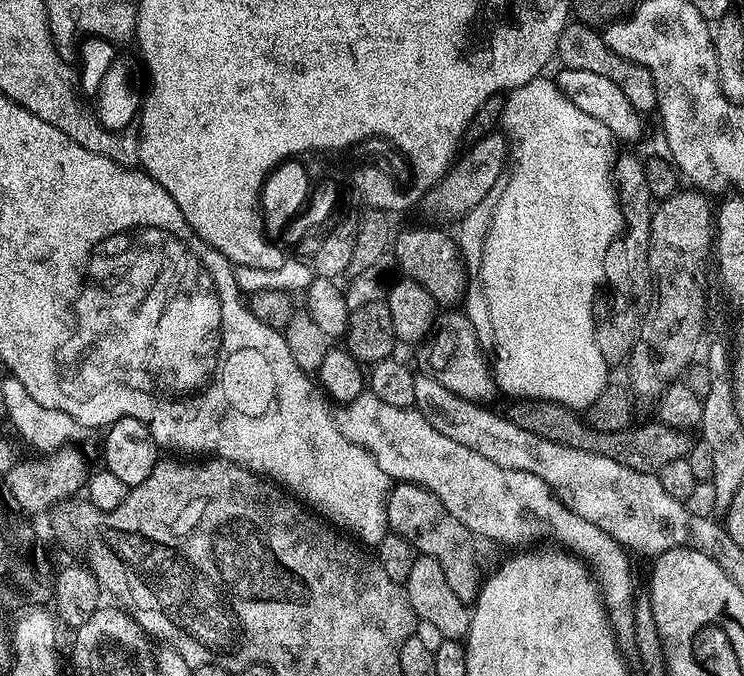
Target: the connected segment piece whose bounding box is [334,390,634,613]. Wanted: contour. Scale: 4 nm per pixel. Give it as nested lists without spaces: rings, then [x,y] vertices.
[[[365,390],[354,402],[337,407],[334,419],[338,431],[350,438],[350,442],[368,451],[374,462],[382,466],[389,481],[420,484],[423,488],[429,488],[446,506],[446,510],[450,510],[450,514],[454,514],[454,518],[458,518],[458,522],[472,532],[473,537],[485,536],[488,540],[501,540],[504,544],[512,544],[515,540],[534,540],[548,534],[557,536],[558,539],[573,544],[568,546],[575,549],[581,557],[600,564],[598,576],[604,585],[605,603],[613,613],[627,613],[631,609],[634,591],[632,592],[632,564],[628,561],[629,553],[613,536],[606,534],[606,530],[594,526],[594,522],[586,522],[586,518],[578,518],[578,514],[569,510],[553,494],[550,486],[546,486],[546,482],[538,478],[538,474],[526,474],[526,470],[506,470],[494,466],[494,462],[482,458],[482,454],[474,454],[470,446],[462,446],[451,438],[446,438],[446,434],[438,434],[438,430],[434,430],[434,426],[430,426],[430,422],[426,422],[424,415],[417,412],[415,407],[390,406],[369,390]]]

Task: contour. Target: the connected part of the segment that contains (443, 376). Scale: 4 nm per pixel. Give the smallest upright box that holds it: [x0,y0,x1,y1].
[419,310,494,401]

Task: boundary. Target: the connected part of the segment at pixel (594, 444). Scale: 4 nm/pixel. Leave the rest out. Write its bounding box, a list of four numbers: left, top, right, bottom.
[506,398,689,474]

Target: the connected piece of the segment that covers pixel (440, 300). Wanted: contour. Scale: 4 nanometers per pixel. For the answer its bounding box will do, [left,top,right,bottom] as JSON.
[394,228,466,306]

